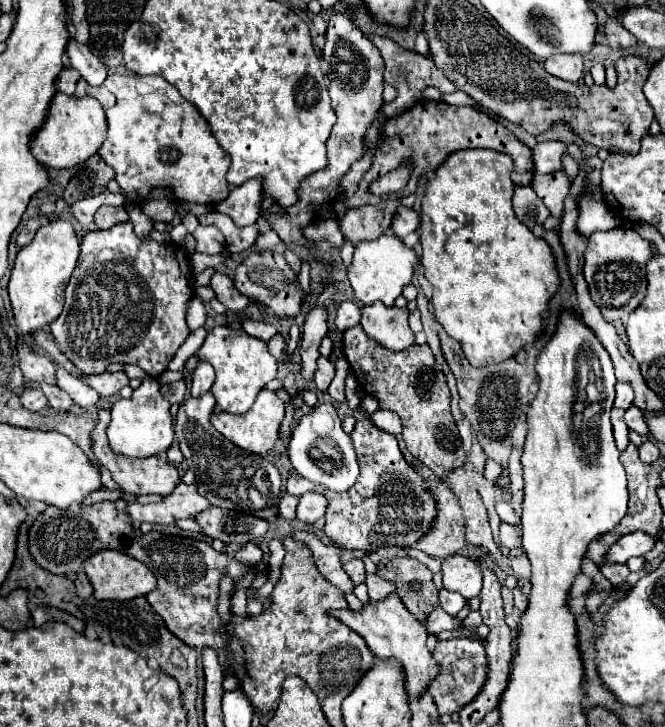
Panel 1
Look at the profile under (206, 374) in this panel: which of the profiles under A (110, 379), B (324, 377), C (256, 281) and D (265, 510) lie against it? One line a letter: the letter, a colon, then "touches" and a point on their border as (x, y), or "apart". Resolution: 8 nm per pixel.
A: apart
B: apart
C: apart
D: touches (200, 396)

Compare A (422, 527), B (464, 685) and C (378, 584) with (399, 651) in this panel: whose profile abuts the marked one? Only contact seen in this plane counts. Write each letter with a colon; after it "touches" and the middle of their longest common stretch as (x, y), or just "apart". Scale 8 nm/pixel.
A: apart
B: touches (439, 669)
C: touches (382, 599)

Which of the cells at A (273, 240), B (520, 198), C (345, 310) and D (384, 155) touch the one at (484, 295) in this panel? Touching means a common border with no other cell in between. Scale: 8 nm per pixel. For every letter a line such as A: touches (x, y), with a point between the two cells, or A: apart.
A: apart
B: touches (514, 211)
C: apart
D: touches (484, 148)

